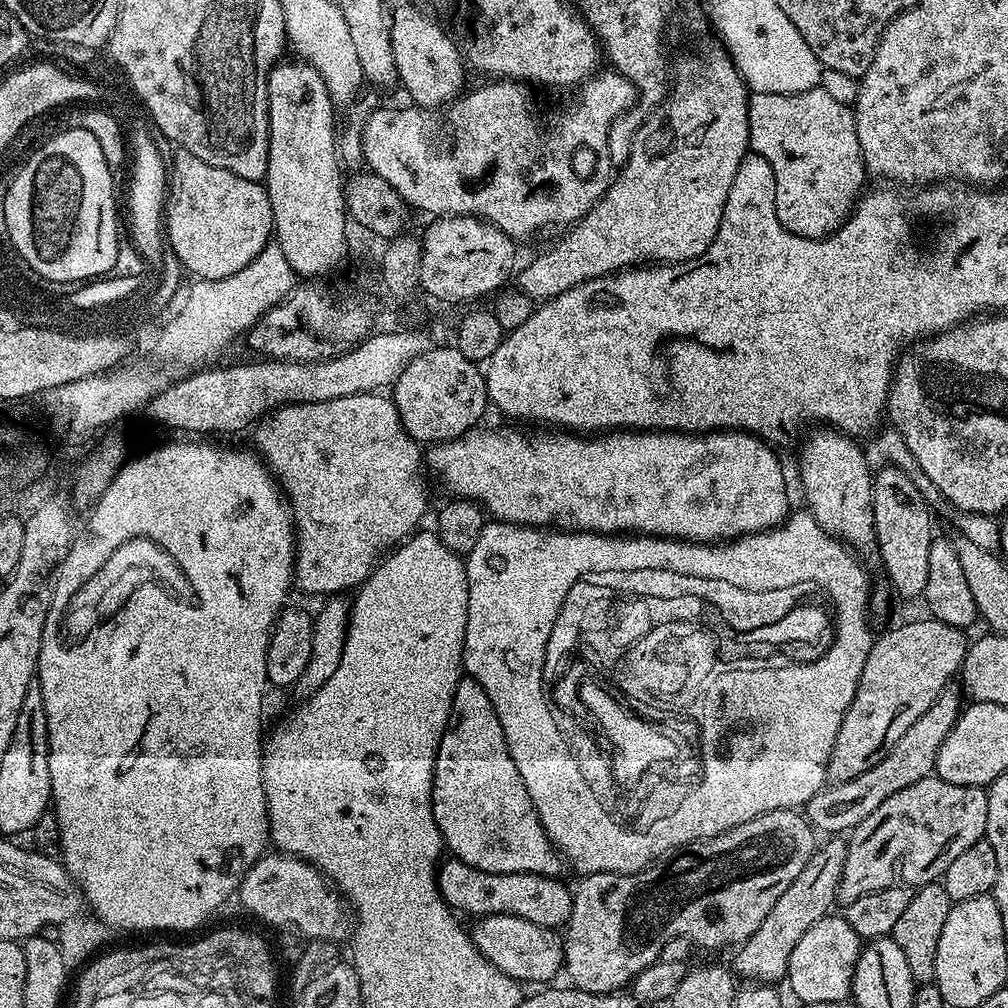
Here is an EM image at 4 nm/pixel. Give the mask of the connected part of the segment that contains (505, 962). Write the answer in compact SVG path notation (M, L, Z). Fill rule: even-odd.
M510 914L482 916L470 928L470 935L478 950L502 974L519 980L525 985L544 986L564 968L564 938L555 928L538 926Z

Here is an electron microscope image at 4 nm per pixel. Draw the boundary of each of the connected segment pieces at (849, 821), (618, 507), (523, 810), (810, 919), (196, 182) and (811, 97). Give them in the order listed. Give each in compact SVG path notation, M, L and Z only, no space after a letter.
M950 682L938 694L938 698L934 698L930 710L926 710L926 714L922 714L922 718L918 718L918 722L914 722L914 726L910 726L910 730L906 730L902 738L898 738L898 746L894 746L894 750L890 750L890 754L886 754L886 758L882 758L878 766L870 766L870 770L866 770L866 774L858 774L858 778L850 778L841 784L832 782L816 792L806 805L806 819L813 829L821 833L828 832L824 834L847 833L870 818L870 814L874 814L874 810L878 810L878 806L882 806L882 802L886 802L890 794L898 794L898 790L906 790L906 786L933 775L938 750L942 750L942 742L960 717L960 696L962 697L961 685Z
M477 426L470 432L464 432L461 436L456 436L453 440L442 440L439 444L433 444L427 449L426 464L438 479L444 483L444 488L456 498L467 498L479 502L486 509L489 517L495 518L497 521L505 524L518 524L521 526L531 526L538 529L543 529L545 526L551 526L556 530L565 532L599 532L601 534L643 534L645 536L662 536L674 540L691 540L693 544L711 544L717 542L731 542L740 539L741 536L753 536L755 532L766 532L770 528L779 528L790 515L790 507L788 508L788 484L784 481L784 468L780 465L778 457L772 453L773 445L760 439L759 436L750 432L741 432L739 430L721 430L719 432L706 432L703 434L689 434L687 432L665 432L663 430L609 430L603 434L596 434L589 438L584 434L573 434L571 431L564 430L540 430L544 432L524 432L520 433L516 428L484 428L485 426Z
M461 678L454 690L452 715L438 746L433 770L432 813L434 822L438 822L445 849L455 859L466 862L466 866L474 866L490 874L533 872L539 876L555 877L559 877L560 871L566 868L561 853L548 839L544 823L526 790L526 782L522 782L522 774L518 774L518 766L514 766L514 758L510 758L510 750L502 734L502 722L498 722L498 714L486 690L471 678Z
M828 838L819 845L816 853L810 858L810 862L786 886L782 898L774 902L774 910L766 914L766 919L762 921L762 926L750 934L750 938L735 949L736 968L734 972L737 977L745 976L745 981L759 982L769 986L775 985L775 980L783 981L788 974L788 959L790 954L794 954L794 946L798 946L798 941L802 939L802 934L814 926L823 916L829 915L833 911L832 904L837 903L836 887L842 878L842 870L846 866L846 856L848 854L848 842L844 838Z
M184 148L174 153L171 159L170 199L166 204L167 247L176 255L183 271L188 274L193 272L193 277L221 280L230 274L238 274L238 270L258 258L258 254L273 239L272 207L267 187L255 180L238 178L238 174L230 174L230 170L210 166L202 162L202 158L194 158L194 154Z
M821 86L794 94L755 92L748 102L748 130L751 149L770 162L773 204L783 228L811 240L827 239L836 232L855 207L862 178L866 176L853 109Z

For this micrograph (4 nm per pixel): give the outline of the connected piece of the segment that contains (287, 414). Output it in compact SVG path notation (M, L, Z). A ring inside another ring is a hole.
M363 392L326 402L285 404L265 415L254 431L255 451L290 501L296 534L294 584L297 589L300 587L312 596L319 592L344 594L347 588L355 589L372 575L385 554L391 553L421 527L420 519L428 508L422 448L408 435L395 404L387 395Z

